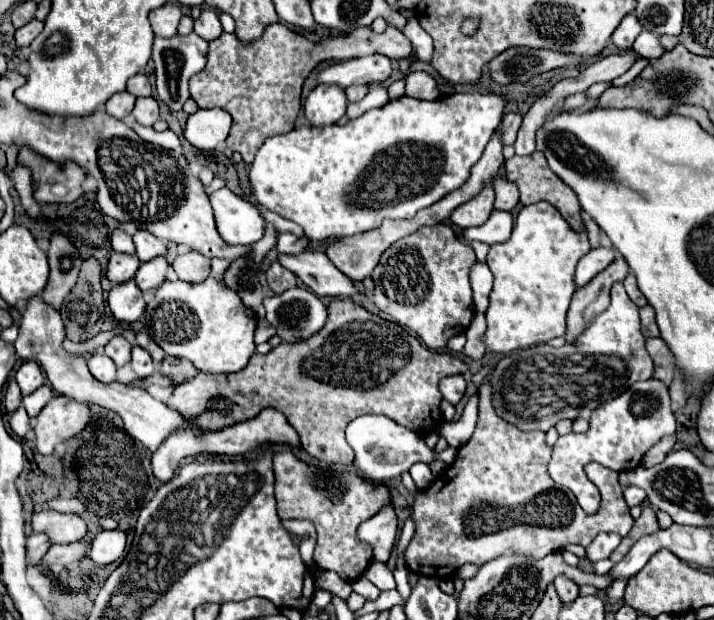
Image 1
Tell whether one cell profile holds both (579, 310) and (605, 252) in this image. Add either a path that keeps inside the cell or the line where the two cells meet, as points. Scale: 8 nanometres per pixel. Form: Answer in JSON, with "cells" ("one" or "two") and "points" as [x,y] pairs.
{"cells":"two","points":[[577,288],[584,287],[598,273],[609,267],[615,261],[618,253]]}

